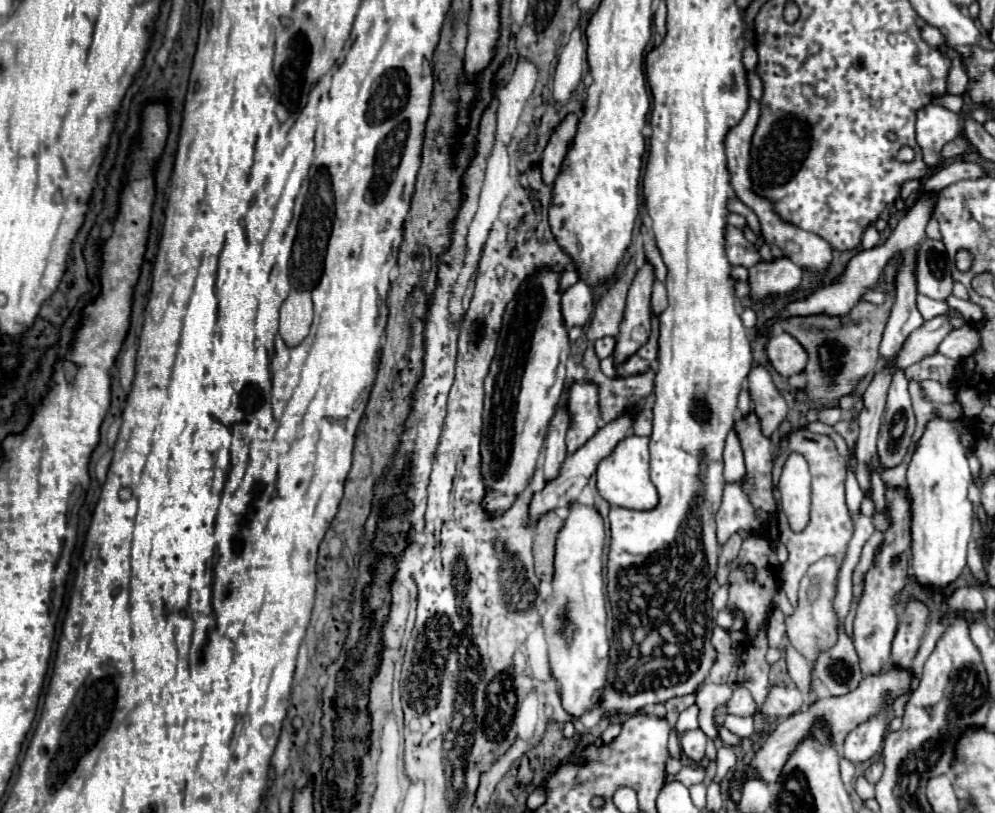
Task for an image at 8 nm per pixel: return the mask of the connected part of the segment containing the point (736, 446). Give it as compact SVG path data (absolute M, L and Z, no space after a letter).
M732 429L726 439L726 449L724 449L724 479L726 483L736 483L744 477L746 467L744 467L744 453L740 447L740 439L736 431Z

